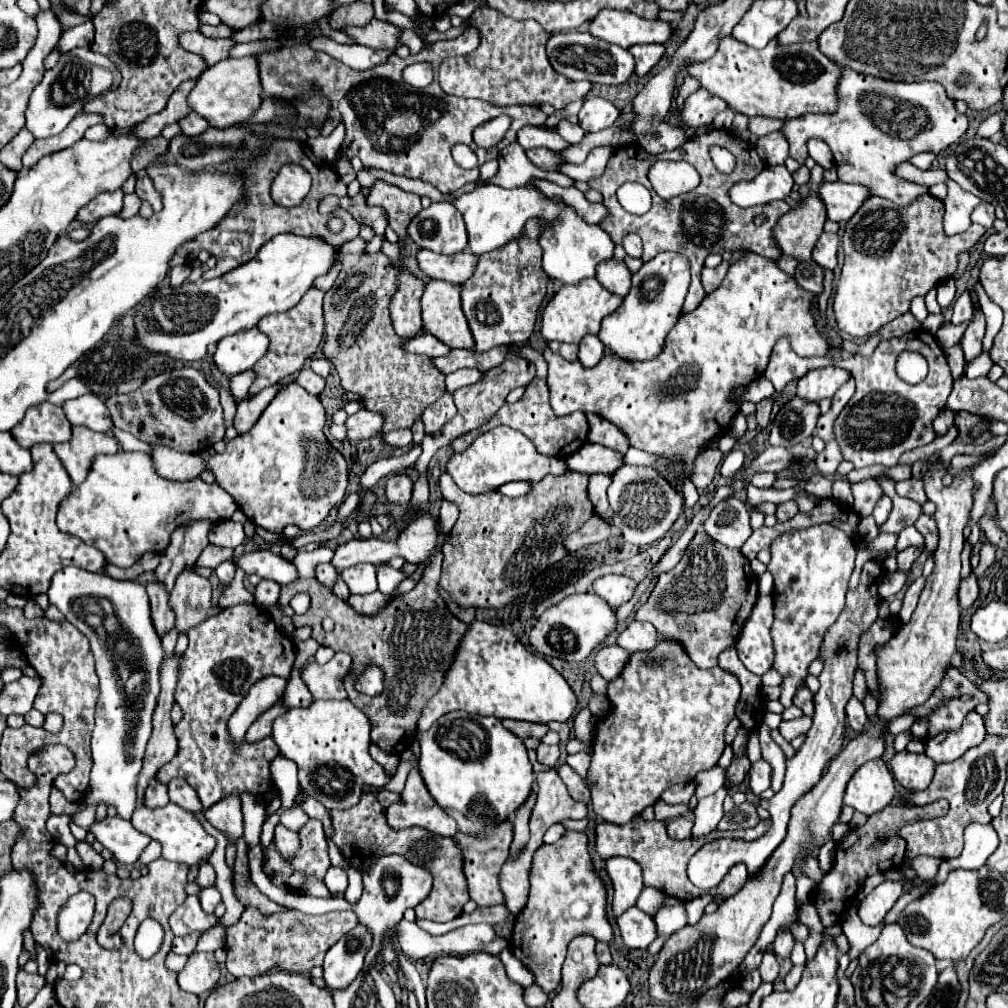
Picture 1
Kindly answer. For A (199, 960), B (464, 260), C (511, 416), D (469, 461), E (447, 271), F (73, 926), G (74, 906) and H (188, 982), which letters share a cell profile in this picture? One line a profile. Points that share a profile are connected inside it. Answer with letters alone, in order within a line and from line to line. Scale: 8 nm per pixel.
A H
B E
C
D
F G

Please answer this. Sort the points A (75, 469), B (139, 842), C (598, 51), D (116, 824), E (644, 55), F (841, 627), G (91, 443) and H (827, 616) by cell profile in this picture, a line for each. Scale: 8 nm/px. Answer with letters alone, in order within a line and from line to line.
A G
B D
C
E
F
H

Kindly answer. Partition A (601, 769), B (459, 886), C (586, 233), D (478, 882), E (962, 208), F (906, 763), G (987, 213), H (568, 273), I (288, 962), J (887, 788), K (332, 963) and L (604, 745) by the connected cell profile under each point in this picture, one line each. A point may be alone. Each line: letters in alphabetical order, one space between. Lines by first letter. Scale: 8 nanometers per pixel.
A L
B
C H
D
E
F
G
I
J
K

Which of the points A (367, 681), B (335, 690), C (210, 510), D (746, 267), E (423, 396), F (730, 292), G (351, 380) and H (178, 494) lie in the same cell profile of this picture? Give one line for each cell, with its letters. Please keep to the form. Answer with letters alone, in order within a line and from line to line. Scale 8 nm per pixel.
A
B
C H
D F
E G

